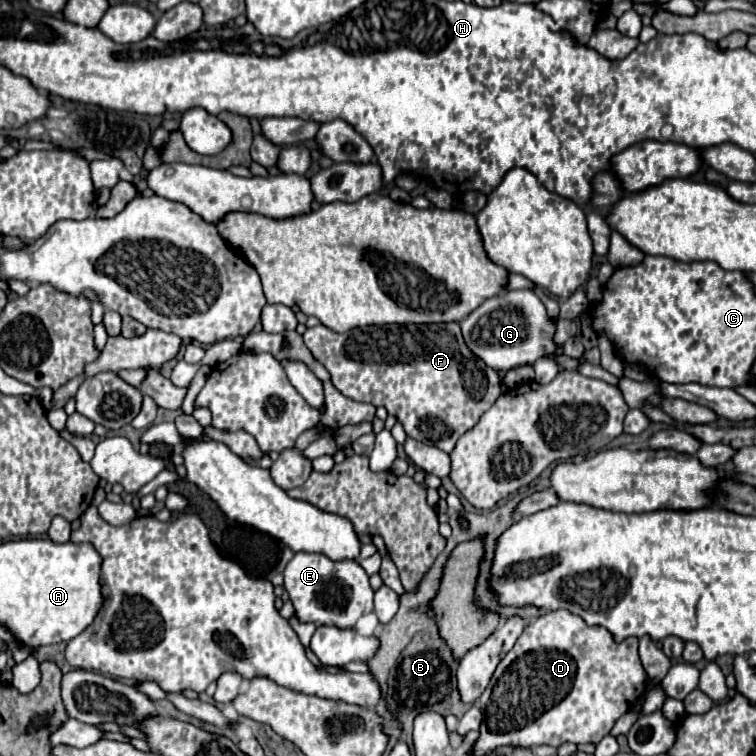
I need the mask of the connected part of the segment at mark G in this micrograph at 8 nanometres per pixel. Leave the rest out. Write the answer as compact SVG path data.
M520 289L520 291L506 291L500 293L488 301L484 301L478 309L474 309L468 317L464 317L460 321L462 325L462 333L466 339L466 345L472 349L474 355L478 355L488 367L496 369L496 371L508 371L520 365L534 365L538 359L552 359L556 361L560 355L566 355L570 359L578 359L580 357L580 341L578 339L570 339L564 345L558 345L554 341L554 333L556 333L556 323L562 317L562 313L558 317L548 317L544 303L540 301L540 297L530 291L530 289Z

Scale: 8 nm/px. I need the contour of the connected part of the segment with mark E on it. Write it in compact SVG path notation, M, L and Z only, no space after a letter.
M296 553L288 569L284 569L284 587L290 593L300 621L348 629L354 627L362 615L372 613L374 591L370 589L366 571L356 561L330 561L318 553Z

